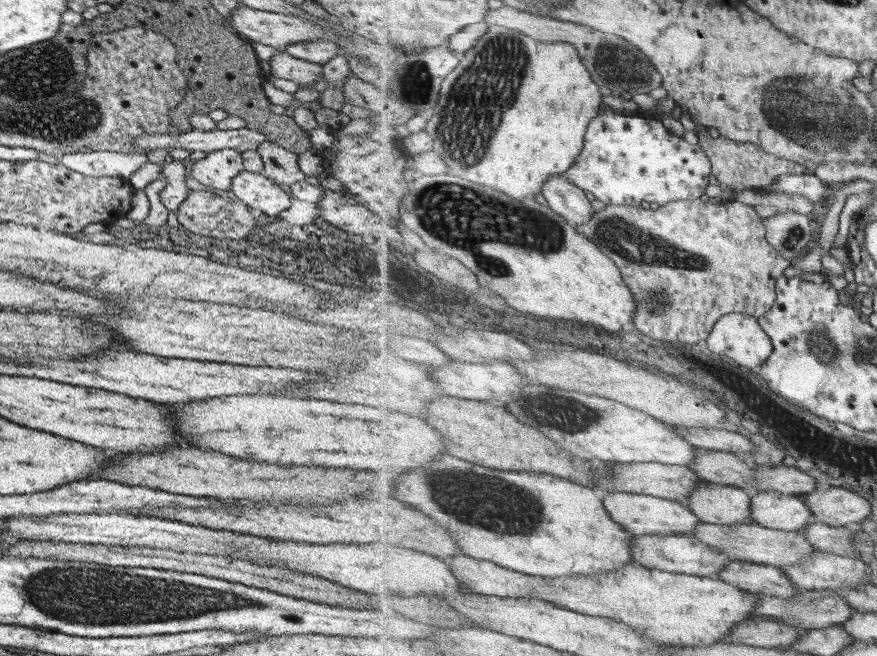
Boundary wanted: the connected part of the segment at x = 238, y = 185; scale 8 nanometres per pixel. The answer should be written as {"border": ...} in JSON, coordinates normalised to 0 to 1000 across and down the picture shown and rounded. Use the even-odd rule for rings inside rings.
{"border":[[[273,262],[263,271],[262,291],[278,314],[293,319],[307,331],[316,331],[322,320],[331,316],[327,296],[296,262]]]}

